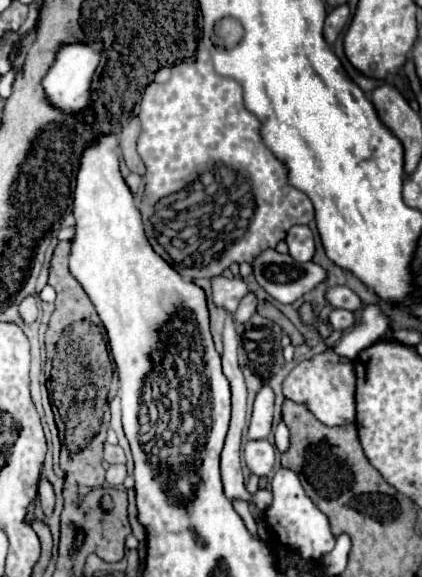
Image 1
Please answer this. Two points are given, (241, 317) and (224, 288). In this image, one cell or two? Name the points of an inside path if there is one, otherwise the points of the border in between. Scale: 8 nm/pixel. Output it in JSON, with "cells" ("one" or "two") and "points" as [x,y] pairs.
{"cells":"two","points":[[232,315],[234,314],[234,311],[236,311],[237,306],[240,304],[240,301],[250,292]]}

